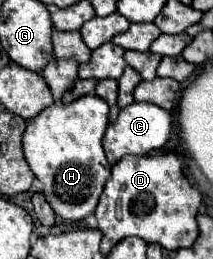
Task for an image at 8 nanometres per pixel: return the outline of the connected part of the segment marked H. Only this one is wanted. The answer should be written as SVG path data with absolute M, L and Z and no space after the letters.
M91 94L81 96L71 104L55 102L27 122L23 132L25 160L35 178L43 184L45 200L51 204L55 214L65 220L83 220L89 216L111 176L111 166L101 146L101 138L109 124L107 116L107 102Z

